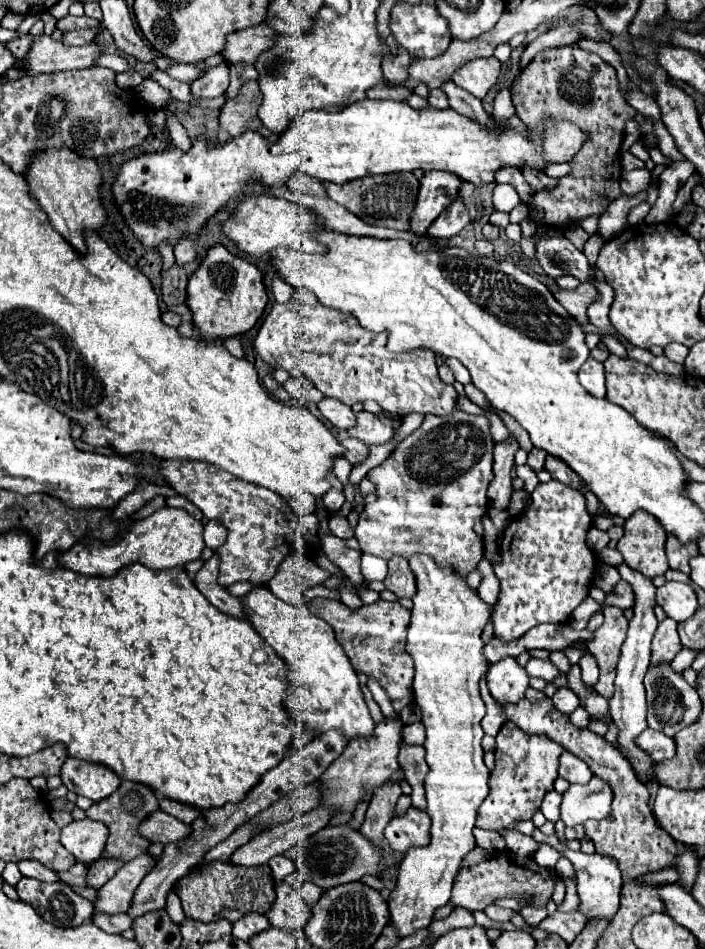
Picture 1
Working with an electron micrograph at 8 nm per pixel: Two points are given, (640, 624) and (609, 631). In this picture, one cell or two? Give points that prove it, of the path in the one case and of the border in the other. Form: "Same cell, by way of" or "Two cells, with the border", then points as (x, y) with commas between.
Two cells, with the border (609, 701), (611, 701), (615, 692), (615, 663), (620, 655), (621, 645), (623, 645), (629, 621)

